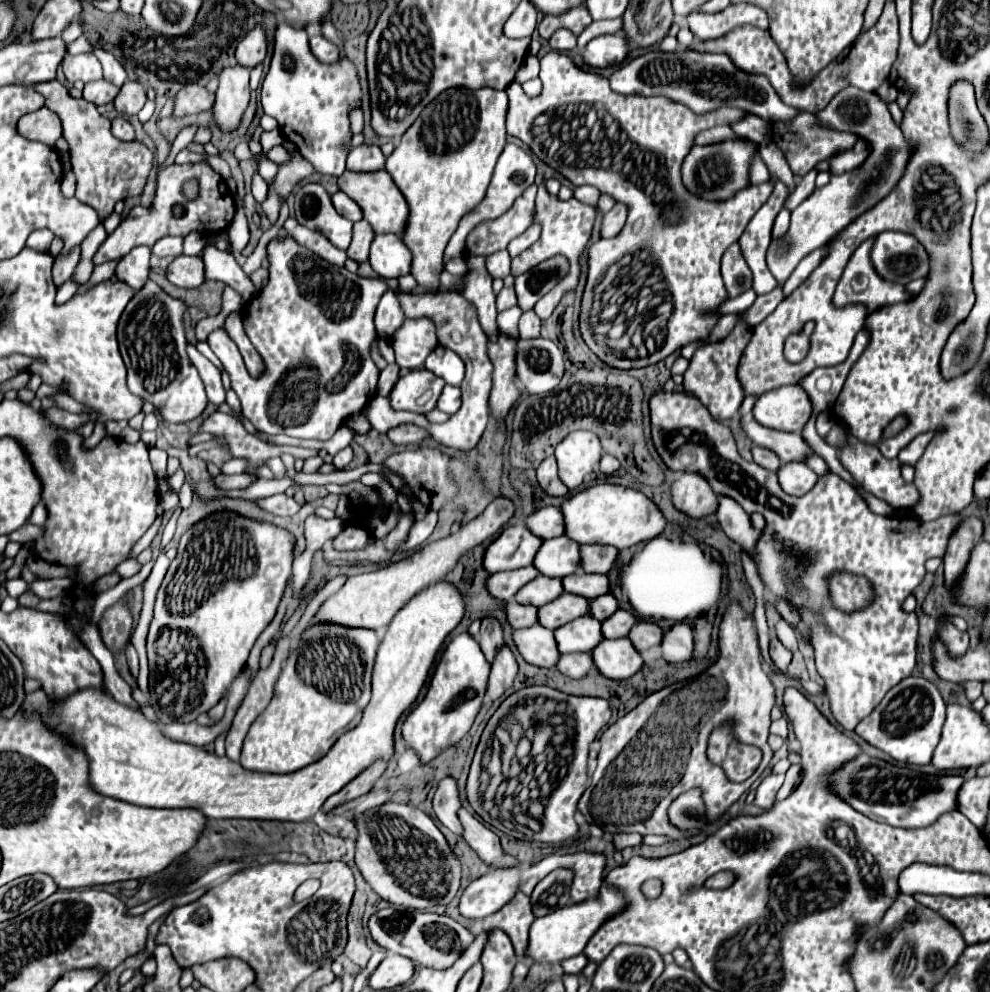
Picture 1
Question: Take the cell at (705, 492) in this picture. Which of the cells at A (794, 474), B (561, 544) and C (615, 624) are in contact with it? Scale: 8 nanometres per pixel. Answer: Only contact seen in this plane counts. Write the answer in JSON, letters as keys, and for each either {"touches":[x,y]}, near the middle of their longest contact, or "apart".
{"A":"apart","B":"apart","C":"apart"}

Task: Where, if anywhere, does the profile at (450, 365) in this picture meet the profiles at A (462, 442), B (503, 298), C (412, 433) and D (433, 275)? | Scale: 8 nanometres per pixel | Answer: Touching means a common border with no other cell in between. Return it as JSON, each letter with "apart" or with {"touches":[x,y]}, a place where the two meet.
{"A":{"touches":[460,357]},"B":"apart","C":"apart","D":"apart"}

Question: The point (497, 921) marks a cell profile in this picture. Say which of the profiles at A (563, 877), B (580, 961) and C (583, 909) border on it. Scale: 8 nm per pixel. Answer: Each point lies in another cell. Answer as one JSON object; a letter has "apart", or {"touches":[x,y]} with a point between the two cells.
{"A":{"touches":[531,907]},"B":"apart","C":{"touches":[527,939]}}

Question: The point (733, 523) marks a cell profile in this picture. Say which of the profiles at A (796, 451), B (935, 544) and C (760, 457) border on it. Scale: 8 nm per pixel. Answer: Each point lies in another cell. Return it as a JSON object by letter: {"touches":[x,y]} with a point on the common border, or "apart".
{"A":"apart","B":{"touches":[736,501]},"C":"apart"}

